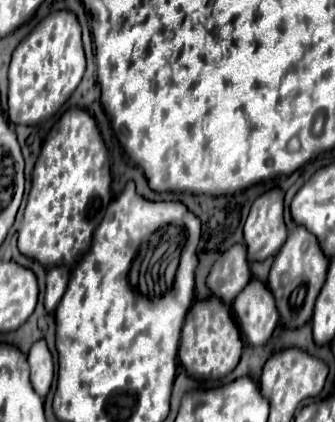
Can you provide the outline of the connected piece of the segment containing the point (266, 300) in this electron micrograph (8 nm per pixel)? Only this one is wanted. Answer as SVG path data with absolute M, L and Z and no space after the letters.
M252 277L252 281L238 293L232 311L244 339L250 345L264 345L278 323L274 295L268 285L256 277Z

